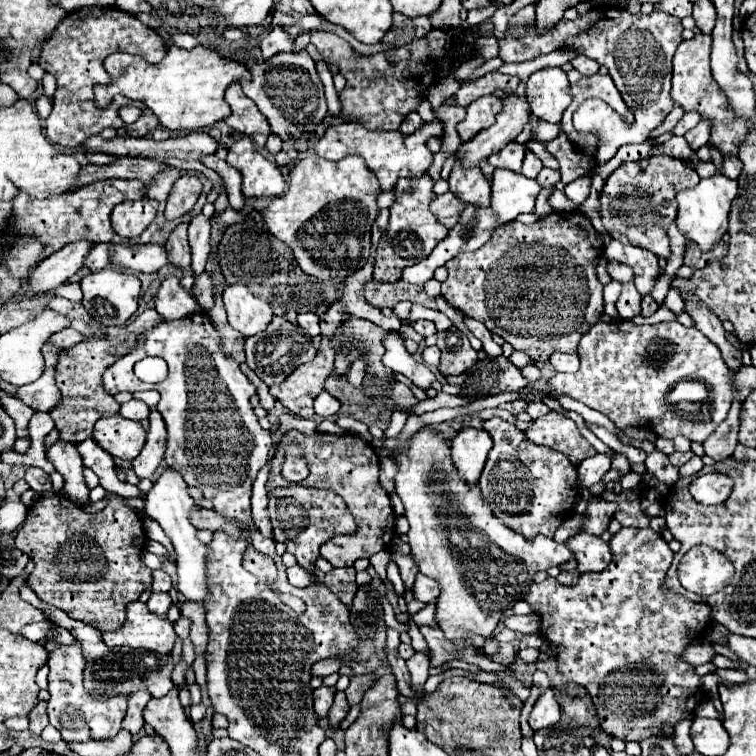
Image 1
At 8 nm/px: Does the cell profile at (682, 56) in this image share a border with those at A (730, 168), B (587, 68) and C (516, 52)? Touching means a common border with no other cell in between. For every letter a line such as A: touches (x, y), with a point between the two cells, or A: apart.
A: touches (731, 156)
B: apart
C: touches (672, 74)

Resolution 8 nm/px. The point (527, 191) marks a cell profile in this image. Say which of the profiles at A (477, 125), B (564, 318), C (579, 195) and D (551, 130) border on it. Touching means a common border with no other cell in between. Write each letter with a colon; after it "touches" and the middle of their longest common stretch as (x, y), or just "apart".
A: apart
B: touches (506, 222)
C: apart
D: apart

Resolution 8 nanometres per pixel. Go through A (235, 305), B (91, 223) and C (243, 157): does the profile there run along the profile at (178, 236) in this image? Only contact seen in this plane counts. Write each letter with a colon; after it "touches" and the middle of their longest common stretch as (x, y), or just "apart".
A: apart
B: touches (169, 235)
C: apart

